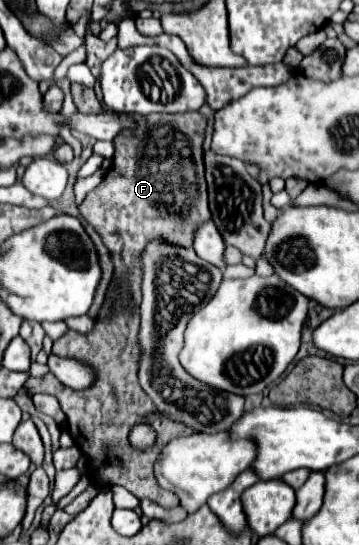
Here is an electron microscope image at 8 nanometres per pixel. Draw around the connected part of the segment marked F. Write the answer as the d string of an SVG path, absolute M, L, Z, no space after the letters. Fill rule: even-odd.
M184 112L184 114L150 114L150 116L140 116L138 120L138 130L128 132L124 130L118 134L114 140L116 152L114 152L114 164L108 170L104 182L94 188L92 192L86 194L84 202L78 206L80 214L100 232L104 244L108 246L112 260L114 260L114 280L108 288L106 302L96 318L96 328L92 334L78 334L78 332L68 332L60 340L54 342L52 354L64 356L64 358L74 358L82 364L90 364L96 370L94 384L88 390L80 392L52 392L52 396L58 398L62 412L68 418L68 432L76 446L80 448L82 456L92 464L86 466L86 476L92 480L92 484L98 486L124 486L138 498L148 498L158 502L164 508L174 508L180 504L174 492L166 492L158 486L154 478L154 462L160 454L160 450L174 438L180 436L180 424L170 422L164 418L160 412L156 412L156 406L152 400L148 402L148 394L138 384L136 378L136 362L138 362L138 326L140 326L140 316L138 316L138 304L140 304L140 262L138 256L144 250L146 242L154 236L162 236L168 242L180 244L180 246L192 246L192 232L198 224L210 218L208 210L208 192L206 192L206 180L204 180L204 152L202 152L202 142L204 142L204 132L202 130L202 116L200 112ZM134 424L150 424L158 432L158 440L152 448L148 450L136 450L128 444L128 432Z

